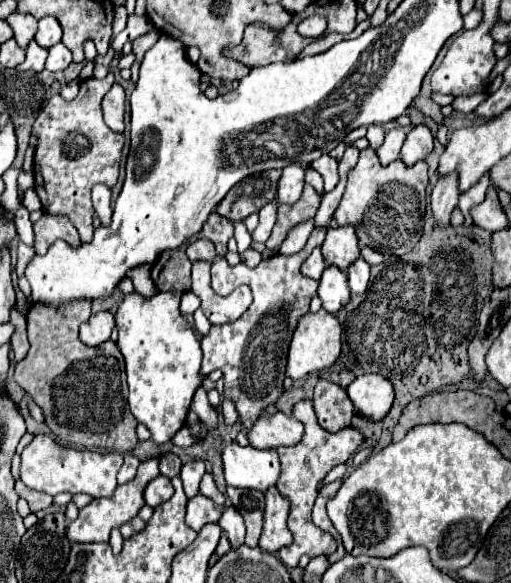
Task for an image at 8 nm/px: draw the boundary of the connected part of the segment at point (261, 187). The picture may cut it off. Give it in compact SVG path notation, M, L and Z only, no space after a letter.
M268 170L244 178L222 198L222 202L216 206L216 214L228 218L230 222L248 218L264 204L276 200L276 182L278 170Z

